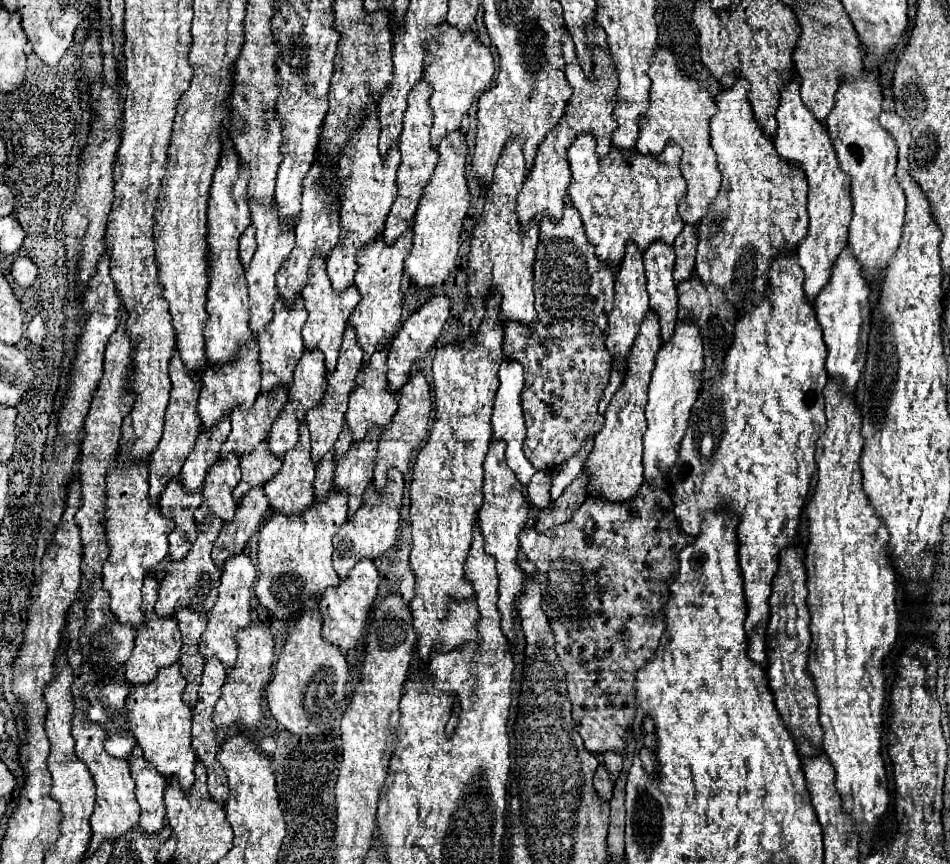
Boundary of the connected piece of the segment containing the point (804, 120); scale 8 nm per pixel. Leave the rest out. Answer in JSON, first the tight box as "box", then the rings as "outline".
{"box":[774,72,852,302],"outline":[[[796,72],[790,76],[792,80],[784,84],[780,90],[780,106],[776,110],[778,130],[774,136],[774,146],[778,154],[788,162],[798,162],[808,178],[808,234],[798,244],[796,254],[800,266],[806,274],[804,292],[806,298],[812,302],[816,294],[828,284],[830,270],[838,254],[848,242],[848,224],[852,216],[852,202],[850,202],[850,176],[840,170],[840,162],[832,148],[832,140],[828,128],[820,124],[812,112],[804,106],[800,98],[800,78]]]}

